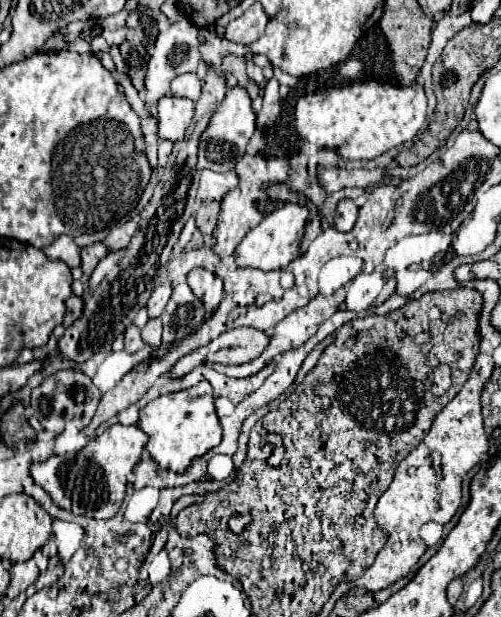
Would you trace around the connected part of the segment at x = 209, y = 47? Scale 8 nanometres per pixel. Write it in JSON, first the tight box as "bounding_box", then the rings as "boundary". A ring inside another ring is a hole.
{"bounding_box":[200,30,248,66],"boundary":[[[200,30],[200,42],[202,42],[202,60],[204,62],[210,62],[212,66],[218,66],[220,60],[230,52],[230,54],[238,54],[242,56],[246,52],[248,46],[242,46],[242,44],[234,44],[226,38],[220,38],[216,32],[212,30]]]}

